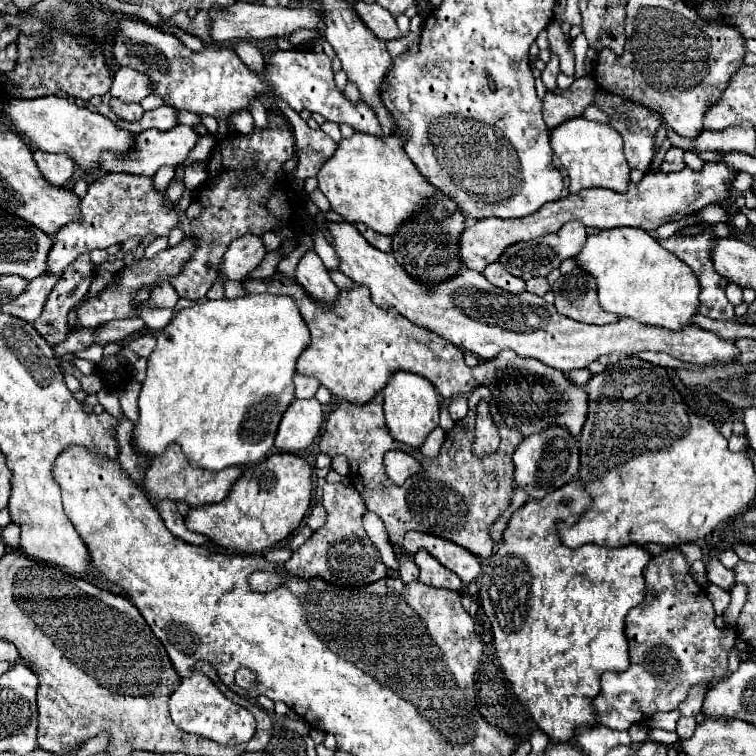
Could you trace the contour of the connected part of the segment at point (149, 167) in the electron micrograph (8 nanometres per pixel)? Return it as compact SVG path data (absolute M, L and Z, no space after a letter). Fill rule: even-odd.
M175 126L167 132L159 130L143 130L141 134L135 134L135 156L127 156L127 160L115 160L111 152L103 152L103 172L105 174L141 174L141 176L153 176L161 166L177 166L179 162L185 162L191 148L197 144L199 136L191 126Z

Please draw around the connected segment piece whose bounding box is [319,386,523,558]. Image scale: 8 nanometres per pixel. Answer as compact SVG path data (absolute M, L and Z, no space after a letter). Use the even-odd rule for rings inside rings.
M481 386L469 394L469 414L463 420L459 420L451 432L447 432L441 454L431 460L425 458L419 450L415 452L417 460L421 462L421 470L417 472L417 476L405 480L403 486L395 486L385 474L383 466L385 452L389 450L405 452L407 446L401 446L389 436L383 416L381 394L377 394L371 402L363 406L355 406L351 402L339 404L337 410L327 416L319 448L329 456L345 454L349 458L351 484L363 496L365 506L383 520L391 544L401 546L405 532L419 530L425 534L451 540L467 548L477 558L487 558L493 552L493 540L489 528L511 504L511 492L513 492L511 456L521 442L523 436L503 424L503 418L495 408L491 392ZM479 400L487 400L487 404L491 406L491 418L495 420L495 426L499 428L501 436L499 448L485 458L477 458L471 452L471 444L475 440L475 408Z

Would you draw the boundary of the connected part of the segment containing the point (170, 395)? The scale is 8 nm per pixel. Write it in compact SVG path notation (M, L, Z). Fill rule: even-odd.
M245 294L235 300L227 300L227 298L207 300L203 304L175 312L171 322L157 334L157 346L147 360L149 362L147 378L145 378L141 394L139 394L139 422L135 424L135 438L133 438L139 454L147 456L147 458L157 458L165 452L165 448L169 444L175 442L183 448L189 462L199 464L201 468L207 468L213 472L219 472L227 466L245 466L245 464L255 464L259 460L263 460L267 456L267 452L271 452L271 448L273 448L273 440L277 434L277 426L283 418L283 412L295 400L295 384L293 384L293 376L297 370L295 364L297 364L297 358L307 350L307 344L309 344L309 328L301 318L299 308L295 306L295 302L289 296Z

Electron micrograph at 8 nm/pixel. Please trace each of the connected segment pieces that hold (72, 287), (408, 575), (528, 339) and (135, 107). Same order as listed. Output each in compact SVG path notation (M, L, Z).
M79 256L69 268L63 272L59 282L53 286L41 316L33 322L33 328L47 340L47 344L55 346L67 340L69 310L87 294L91 286L91 260L89 256Z
M401 560L401 568L399 568L399 578L407 584L407 582L411 582L411 580L415 580L419 576L419 568L415 566L415 562L413 560Z
M329 222L329 230L335 238L333 248L341 258L341 272L355 284L367 286L373 302L379 304L379 308L395 308L413 324L439 334L461 350L473 352L483 360L495 358L501 350L515 350L523 358L535 358L543 364L569 372L589 366L599 356L629 356L639 350L667 352L669 356L691 364L729 364L739 358L739 348L735 348L733 340L725 340L715 332L703 330L701 326L687 324L687 328L681 328L679 332L669 332L669 328L655 328L631 318L621 318L619 322L607 326L591 326L561 316L555 306L547 304L541 296L499 290L489 284L481 272L469 268L463 268L463 272L451 280L425 286L413 276L407 276L407 272L391 254L373 248L353 224Z
M111 98L111 108L119 118L127 122L137 122L145 112L141 104L123 104L121 100L113 100L113 98Z

